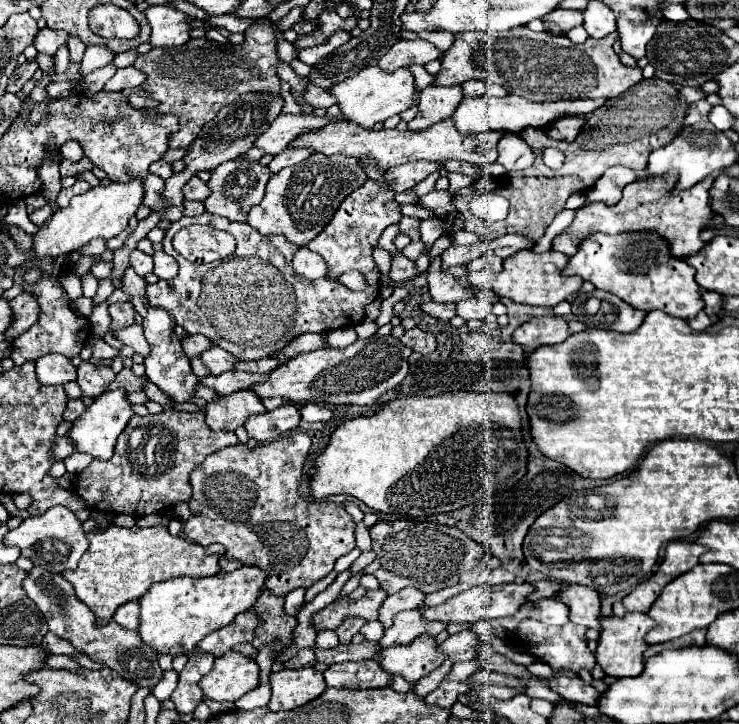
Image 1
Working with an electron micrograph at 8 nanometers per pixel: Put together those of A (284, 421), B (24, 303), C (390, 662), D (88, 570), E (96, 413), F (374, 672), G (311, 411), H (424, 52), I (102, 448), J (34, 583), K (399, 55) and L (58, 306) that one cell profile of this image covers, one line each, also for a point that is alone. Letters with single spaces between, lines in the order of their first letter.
A
B
C
D
E I
F
G
H K
J
L

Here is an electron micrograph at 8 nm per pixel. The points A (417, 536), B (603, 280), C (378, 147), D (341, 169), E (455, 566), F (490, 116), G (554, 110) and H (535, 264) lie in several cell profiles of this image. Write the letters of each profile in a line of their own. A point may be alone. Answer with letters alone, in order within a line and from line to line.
A E
B
C
D
F G
H

